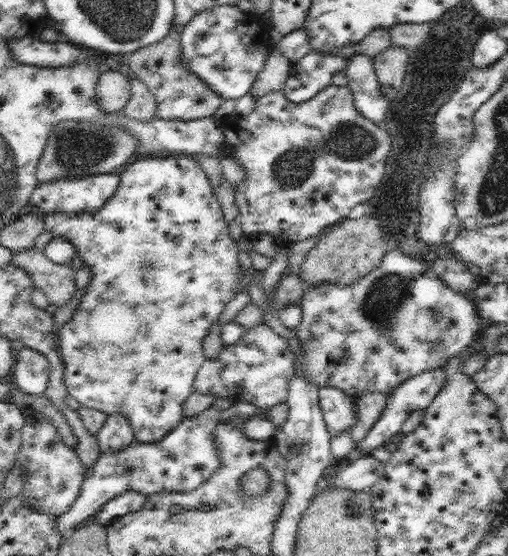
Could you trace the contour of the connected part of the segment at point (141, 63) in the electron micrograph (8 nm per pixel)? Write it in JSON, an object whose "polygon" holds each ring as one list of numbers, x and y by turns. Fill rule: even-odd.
{"polygon":[[174,26,162,41,124,54,122,63,128,65,130,73,143,81,156,100,156,116,165,120,190,121,214,116,224,99,214,92,198,74,188,70,182,62,180,28]]}

